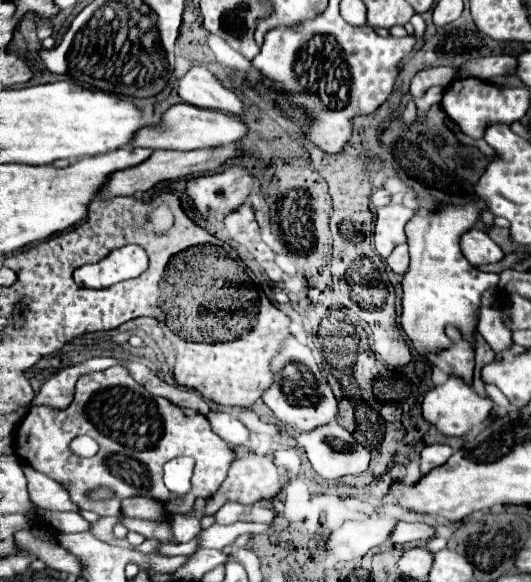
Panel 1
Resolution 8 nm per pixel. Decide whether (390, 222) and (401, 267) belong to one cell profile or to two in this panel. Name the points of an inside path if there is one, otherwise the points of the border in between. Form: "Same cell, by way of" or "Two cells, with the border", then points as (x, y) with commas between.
Two cells, with the border (385, 259), (396, 249), (396, 246), (407, 243)

